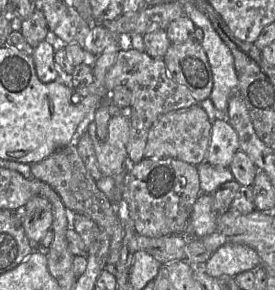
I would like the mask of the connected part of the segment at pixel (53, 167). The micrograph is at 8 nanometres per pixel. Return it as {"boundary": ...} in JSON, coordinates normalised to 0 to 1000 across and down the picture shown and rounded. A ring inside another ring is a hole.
{"boundary":[[[273,497],[225,507],[156,555],[113,566],[116,614],[171,631],[222,683],[251,734],[302,738],[331,752],[364,786],[385,797],[404,824],[400,869],[385,931],[407,938],[436,893],[440,841],[447,828],[447,783],[429,748],[429,707],[404,693],[353,645],[295,548]]]}

